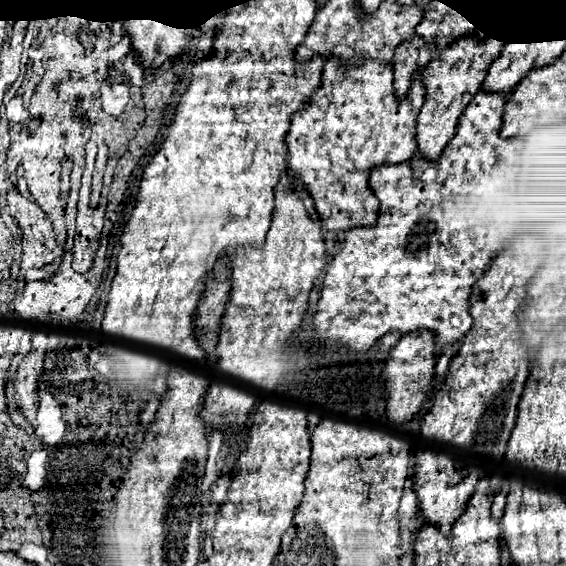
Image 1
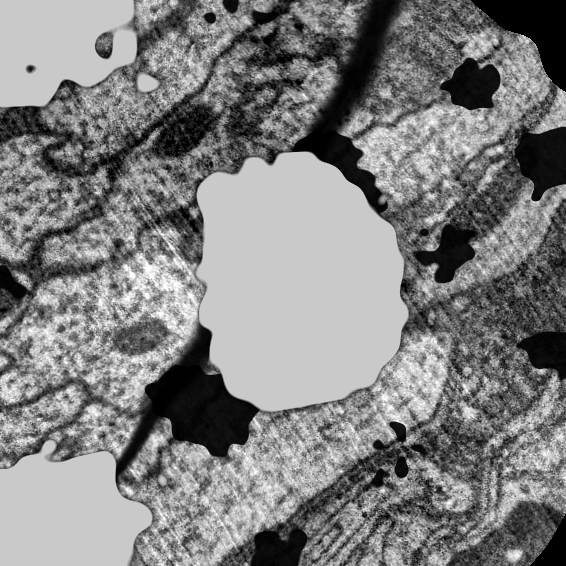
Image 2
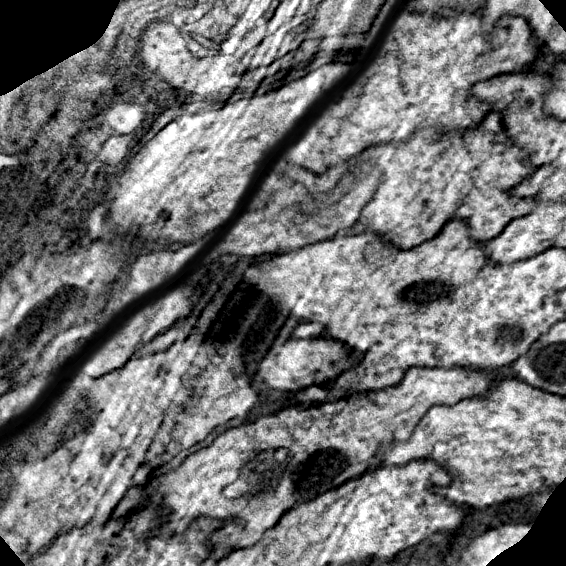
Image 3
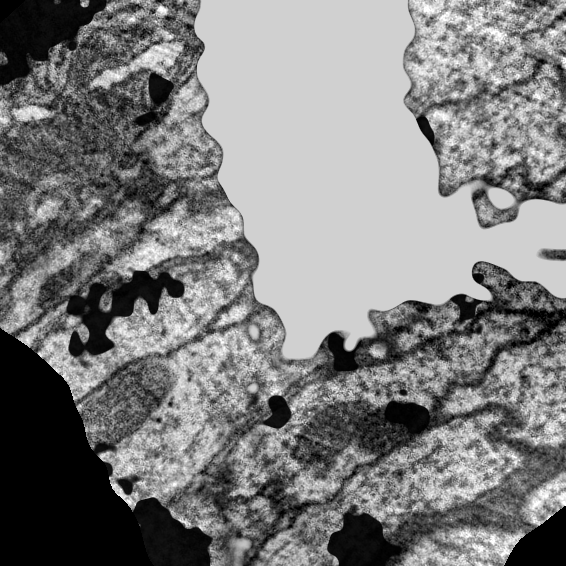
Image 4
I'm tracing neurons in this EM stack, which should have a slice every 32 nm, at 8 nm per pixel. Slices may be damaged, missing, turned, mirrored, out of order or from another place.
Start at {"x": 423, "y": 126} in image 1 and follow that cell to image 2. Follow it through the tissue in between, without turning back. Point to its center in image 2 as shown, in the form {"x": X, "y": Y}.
{"x": 18, "y": 431}

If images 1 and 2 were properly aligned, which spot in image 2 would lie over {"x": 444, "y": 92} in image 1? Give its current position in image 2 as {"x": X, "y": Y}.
{"x": 26, "y": 428}

